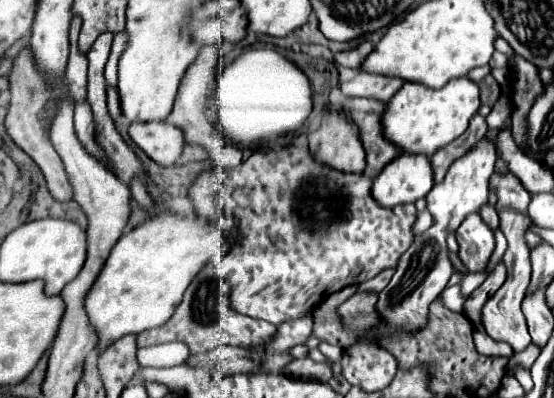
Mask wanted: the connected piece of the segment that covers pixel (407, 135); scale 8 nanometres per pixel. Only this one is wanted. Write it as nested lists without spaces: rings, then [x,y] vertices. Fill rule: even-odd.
[[[466,76],[454,78],[438,90],[408,82],[390,98],[390,102],[386,102],[386,108],[380,116],[382,136],[398,146],[404,154],[432,156],[438,148],[450,144],[468,128],[468,122],[476,114],[478,106],[478,86]]]

